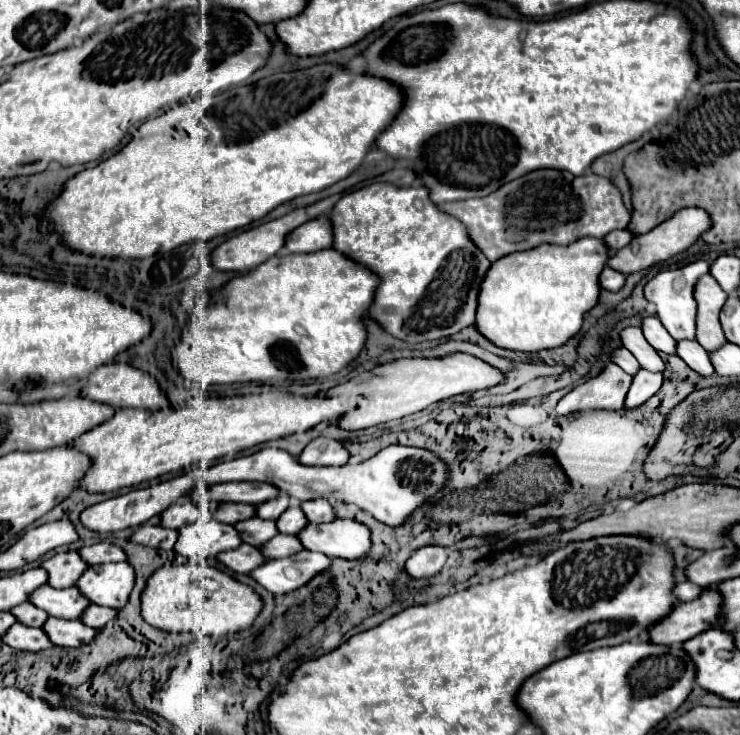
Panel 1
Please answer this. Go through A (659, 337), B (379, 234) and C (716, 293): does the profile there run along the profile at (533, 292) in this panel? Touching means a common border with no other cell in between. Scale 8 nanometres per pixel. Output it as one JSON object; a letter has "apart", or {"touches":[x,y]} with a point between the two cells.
{"A":"apart","B":{"touches":[478,293]},"C":"apart"}

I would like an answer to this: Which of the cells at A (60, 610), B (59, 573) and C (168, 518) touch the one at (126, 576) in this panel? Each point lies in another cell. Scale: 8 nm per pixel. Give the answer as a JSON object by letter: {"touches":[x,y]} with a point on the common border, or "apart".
{"A":{"touches":[83,594]},"B":{"touches":[81,575]},"C":"apart"}

